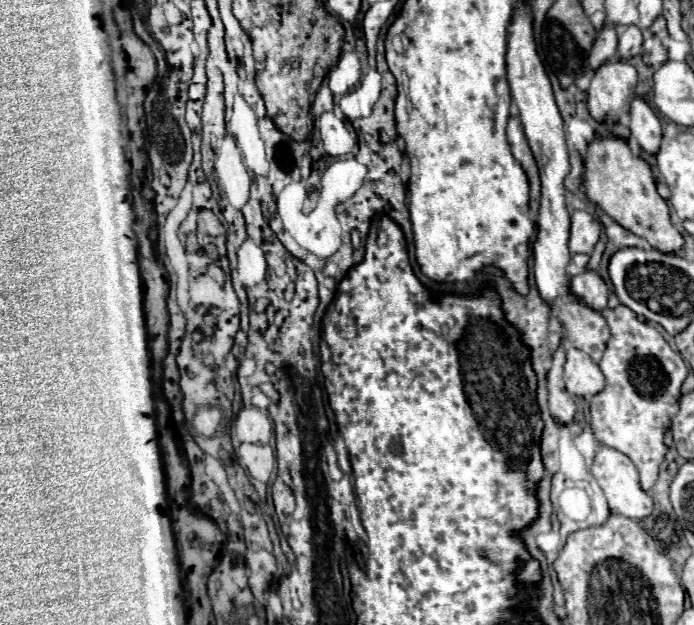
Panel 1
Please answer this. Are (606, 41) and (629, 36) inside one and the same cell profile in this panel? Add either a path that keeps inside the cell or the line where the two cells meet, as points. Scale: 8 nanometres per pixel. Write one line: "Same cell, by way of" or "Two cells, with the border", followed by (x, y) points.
Two cells, with the border (616, 59), (618, 48), (618, 27)

